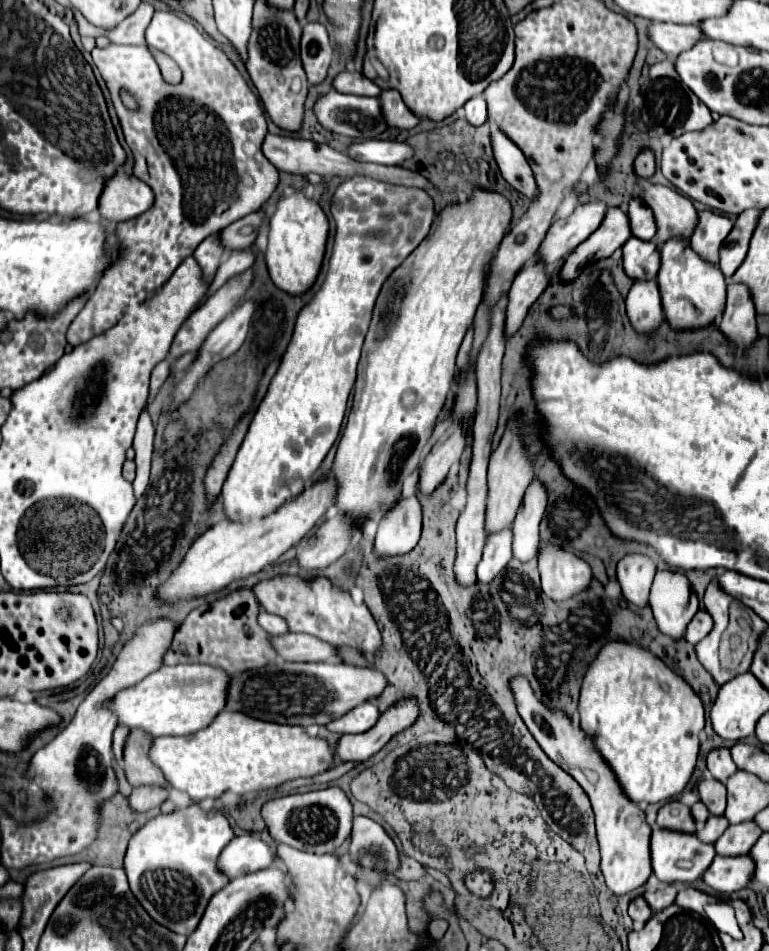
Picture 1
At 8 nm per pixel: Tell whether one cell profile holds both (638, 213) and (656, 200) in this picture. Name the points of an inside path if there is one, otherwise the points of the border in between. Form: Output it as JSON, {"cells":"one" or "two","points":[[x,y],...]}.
{"cells":"two","points":[[634,196],[644,202],[648,208],[651,208],[654,214],[657,226],[655,240]]}

